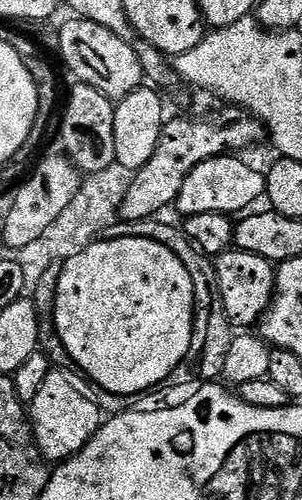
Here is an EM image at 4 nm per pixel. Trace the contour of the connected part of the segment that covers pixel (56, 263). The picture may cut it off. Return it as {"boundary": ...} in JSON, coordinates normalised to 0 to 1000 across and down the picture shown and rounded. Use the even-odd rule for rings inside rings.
{"boundary":[[[387,326],[344,334],[344,342],[295,348],[252,382],[252,398],[238,398],[238,406],[225,406],[225,414],[212,414],[212,422],[199,422],[199,438],[185,438],[185,446],[172,446],[172,454],[159,454],[159,462],[146,462],[146,470],[132,470],[132,478],[116,478],[106,486],[93,486],[89,494],[60,502],[63,530],[76,540],[86,580],[109,582],[113,578],[106,600],[126,634],[152,634],[159,622],[179,622],[179,600],[185,598],[179,578],[192,572],[192,552],[205,546],[219,522],[238,518],[238,510],[265,510],[265,502],[278,502],[278,494],[291,494],[308,482],[334,476],[351,454],[394,440],[391,424],[411,406],[411,390],[424,390],[424,374],[440,356],[444,346],[434,338]]]}

